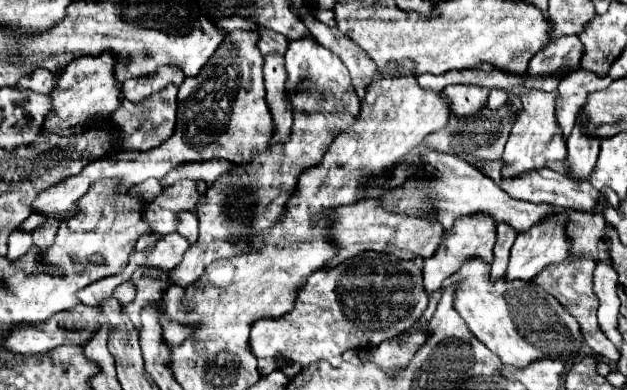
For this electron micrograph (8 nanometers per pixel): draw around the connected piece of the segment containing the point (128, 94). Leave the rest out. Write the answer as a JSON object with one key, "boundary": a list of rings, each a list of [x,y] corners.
{"boundary":[[[164,65],[157,70],[157,73],[149,75],[149,77],[127,79],[123,83],[123,93],[125,93],[125,99],[129,99],[131,103],[143,103],[153,93],[161,91],[169,83],[180,85],[182,82],[183,75],[179,75],[179,71],[175,71],[174,65]]]}

